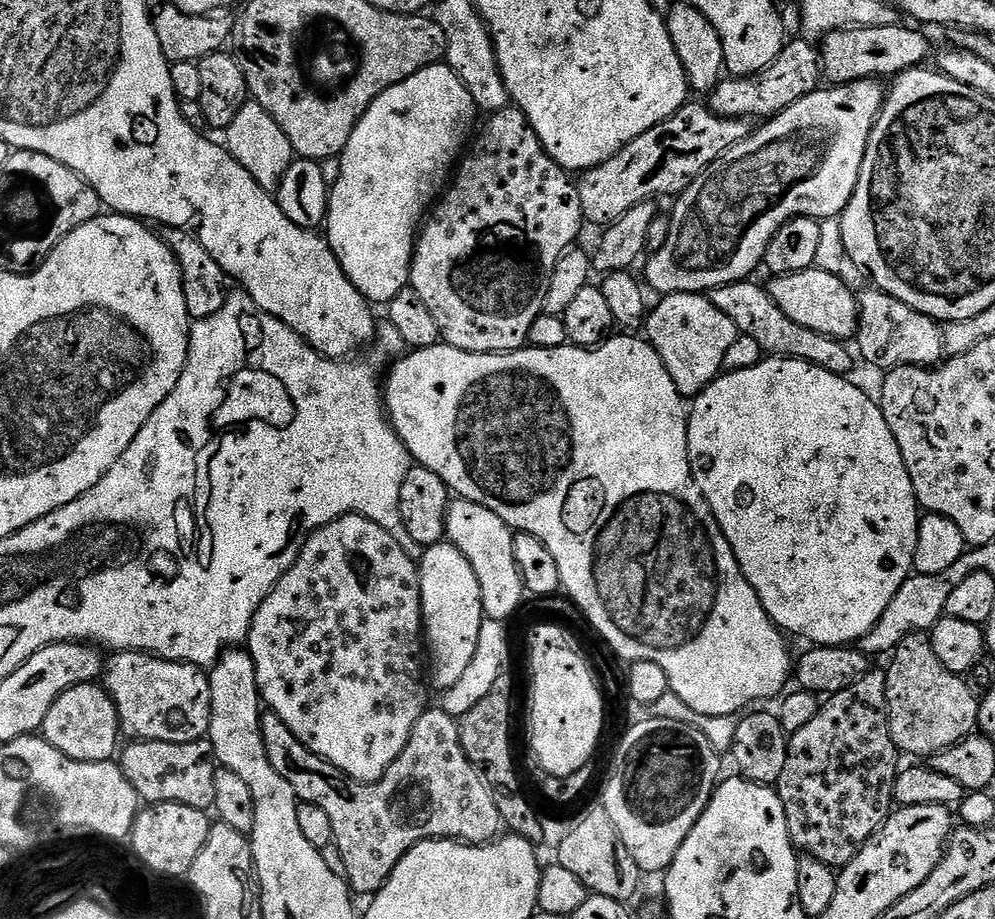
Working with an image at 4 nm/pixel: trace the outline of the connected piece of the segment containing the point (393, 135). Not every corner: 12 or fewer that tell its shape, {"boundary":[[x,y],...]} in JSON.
{"boundary":[[441,62],[348,136],[326,239],[373,305],[409,287],[418,225],[478,116]]}

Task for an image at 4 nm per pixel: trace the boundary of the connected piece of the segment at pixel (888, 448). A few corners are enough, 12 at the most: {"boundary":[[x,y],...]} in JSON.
{"boundary":[[725,371],[688,457],[789,637],[852,646],[922,512],[873,397]]}

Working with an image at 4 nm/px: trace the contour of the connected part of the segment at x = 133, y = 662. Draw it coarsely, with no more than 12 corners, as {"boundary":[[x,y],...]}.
{"boundary":[[113,651],[102,686],[120,731],[194,742],[210,726],[209,673]]}

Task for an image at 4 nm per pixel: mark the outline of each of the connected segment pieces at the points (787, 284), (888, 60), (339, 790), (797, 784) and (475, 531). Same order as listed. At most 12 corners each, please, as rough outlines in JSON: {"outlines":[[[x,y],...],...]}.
{"outlines":[[[815,266],[767,281],[798,326],[851,341],[858,300]],[[897,23],[847,27],[819,49],[832,84],[923,65],[930,44]],[[432,706],[386,774],[349,780],[271,710],[270,766],[334,826],[353,893],[423,840],[487,844],[502,817]],[[887,671],[789,735],[797,853],[845,868],[894,811]],[[453,499],[444,519],[478,574],[487,618],[526,600],[514,532],[494,510]]]}

